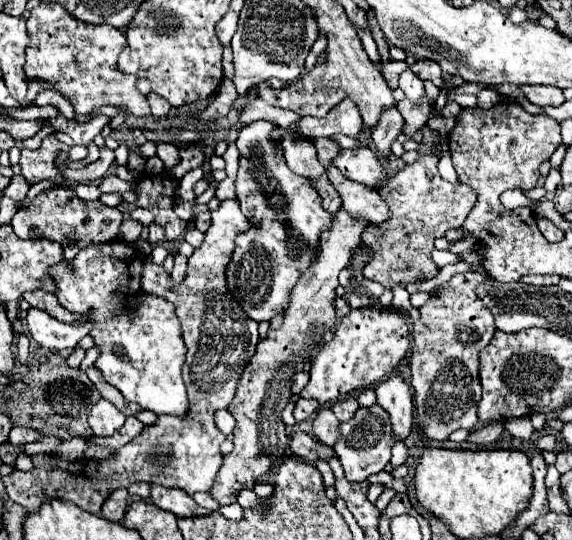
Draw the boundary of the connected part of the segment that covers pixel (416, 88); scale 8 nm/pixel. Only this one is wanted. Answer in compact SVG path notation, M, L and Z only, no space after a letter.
M405 69L399 77L399 87L403 89L405 97L411 99L411 101L421 101L425 97L425 89L423 89L423 81L411 71L411 69Z

